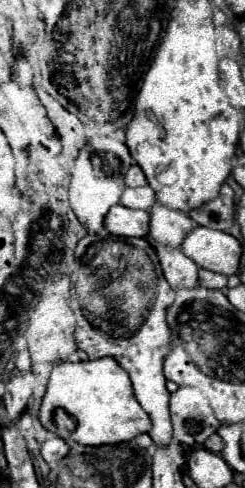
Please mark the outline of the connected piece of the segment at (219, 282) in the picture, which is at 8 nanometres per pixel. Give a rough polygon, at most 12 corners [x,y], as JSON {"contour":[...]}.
{"contour":[[197,270],[197,284],[207,288],[225,288],[227,276]]}

